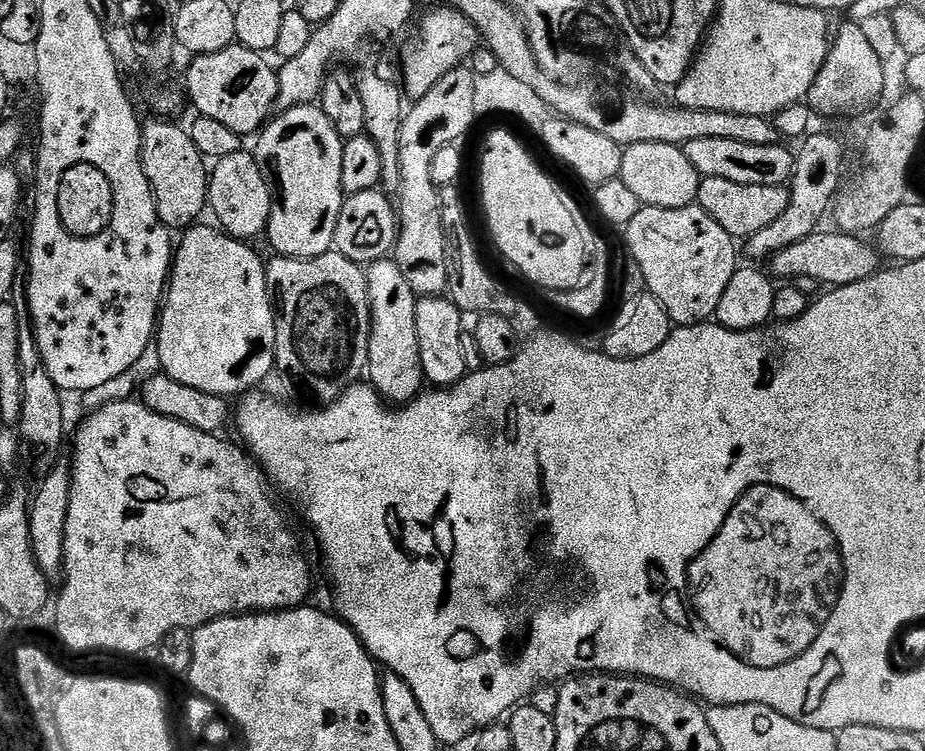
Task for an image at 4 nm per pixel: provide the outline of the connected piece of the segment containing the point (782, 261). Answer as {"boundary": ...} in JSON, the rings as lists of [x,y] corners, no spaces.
{"boundary":[[[817,230],[810,238],[802,238],[802,242],[794,242],[794,246],[786,246],[786,250],[782,250],[777,256],[772,257],[770,268],[773,269],[771,268],[771,271],[777,277],[779,277],[778,275],[787,276],[784,278],[792,280],[799,277],[814,278],[820,286],[839,286],[862,282],[881,271],[881,253],[873,245],[872,249],[867,244],[867,239],[847,236],[845,232],[839,230],[824,231]]]}

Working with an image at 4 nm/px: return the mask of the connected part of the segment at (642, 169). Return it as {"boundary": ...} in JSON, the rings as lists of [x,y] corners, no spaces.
{"boundary":[[[638,142],[624,148],[622,154],[622,170],[619,180],[626,182],[627,188],[640,200],[641,205],[650,208],[681,208],[696,203],[701,176],[694,166],[690,166],[690,158],[686,158],[683,147],[666,142]]]}

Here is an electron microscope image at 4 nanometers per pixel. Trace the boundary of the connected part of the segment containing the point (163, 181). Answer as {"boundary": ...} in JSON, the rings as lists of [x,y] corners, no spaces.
{"boundary":[[[155,118],[143,125],[140,137],[140,161],[146,170],[154,202],[158,206],[158,218],[170,230],[187,230],[201,219],[209,207],[208,182],[210,168],[203,154],[184,128],[164,118]]]}

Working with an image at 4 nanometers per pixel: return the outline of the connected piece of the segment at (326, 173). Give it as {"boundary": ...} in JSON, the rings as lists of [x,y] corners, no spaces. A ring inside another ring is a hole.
{"boundary":[[[316,104],[286,108],[269,119],[260,129],[254,143],[256,161],[264,179],[268,181],[268,187],[272,189],[272,209],[266,229],[266,237],[268,236],[269,242],[272,243],[271,251],[281,256],[303,260],[318,258],[333,251],[338,214],[342,214],[342,206],[346,199],[342,186],[344,141],[340,139],[338,130],[334,130],[334,122],[330,122],[330,118],[326,118],[326,114]]]}

